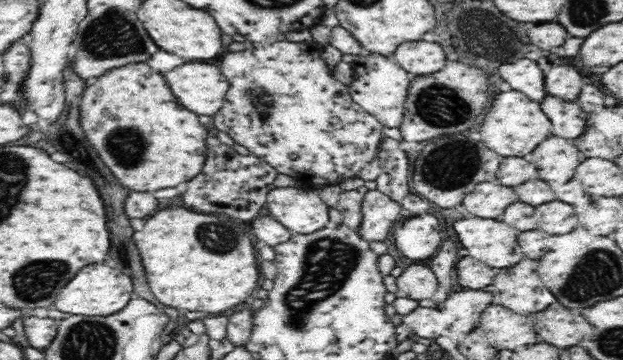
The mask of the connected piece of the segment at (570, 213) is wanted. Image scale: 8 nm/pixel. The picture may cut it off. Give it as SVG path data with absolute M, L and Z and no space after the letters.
M559 200L542 203L534 209L538 229L549 235L563 235L573 231L580 223L573 205Z

